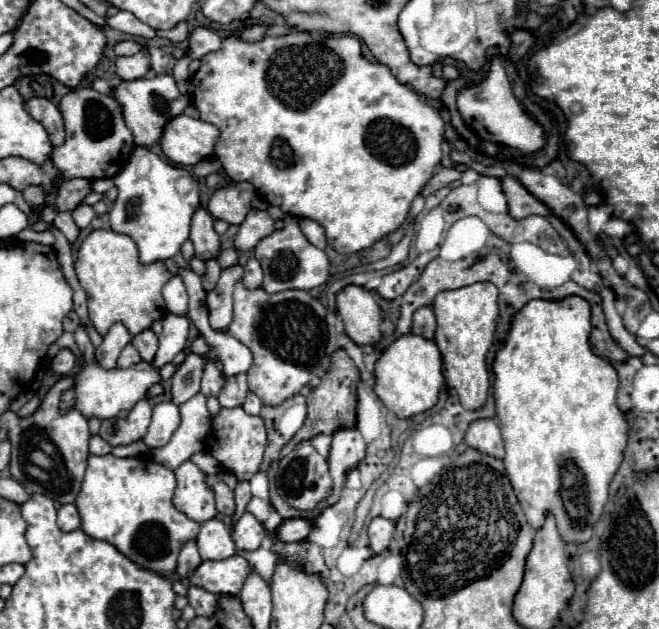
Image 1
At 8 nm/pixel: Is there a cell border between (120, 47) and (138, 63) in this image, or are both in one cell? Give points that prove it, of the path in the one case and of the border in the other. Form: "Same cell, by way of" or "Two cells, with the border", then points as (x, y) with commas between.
Two cells, with the border (115, 57), (132, 56), (133, 54), (139, 52), (139, 50), (142, 50), (144, 47)

